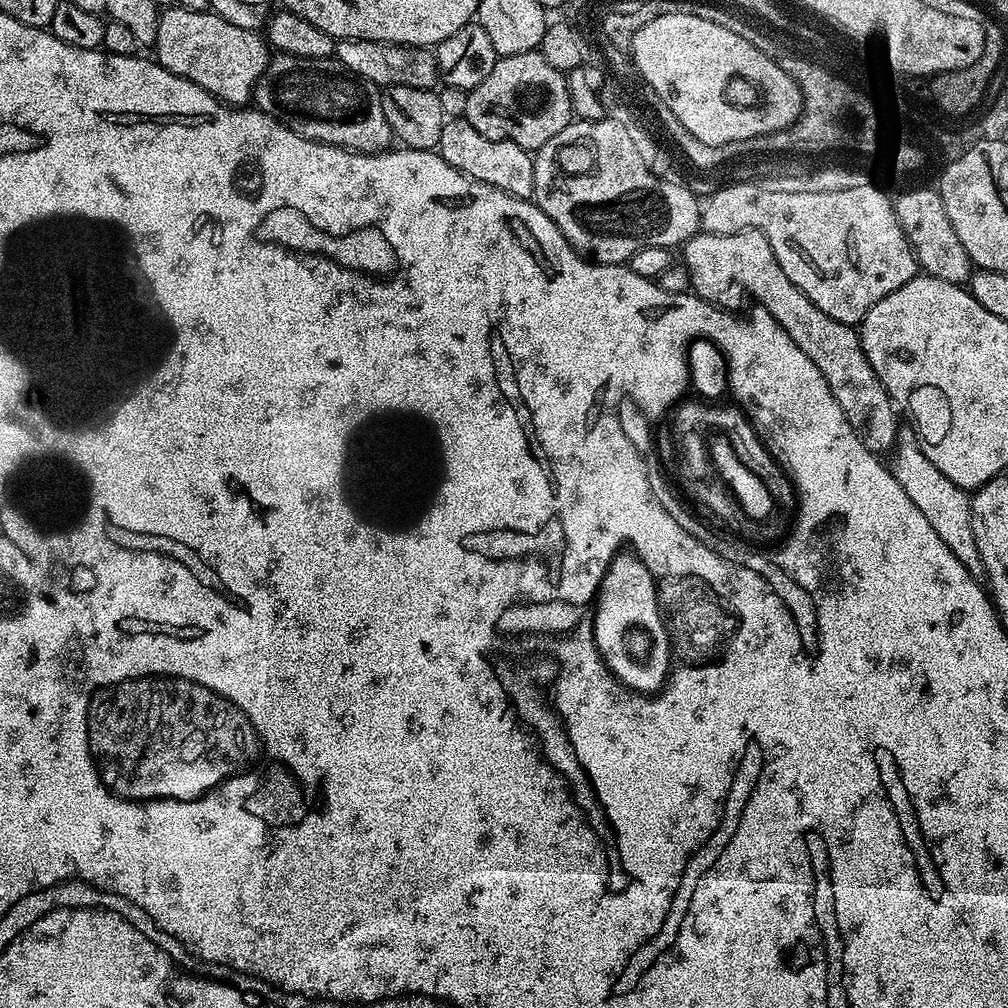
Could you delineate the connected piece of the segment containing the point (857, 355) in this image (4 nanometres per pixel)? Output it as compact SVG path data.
M743 228L734 234L714 234L701 230L683 244L682 252L682 263L688 272L691 291L695 295L701 300L716 302L731 284L745 288L756 299L755 303L766 309L770 318L774 318L774 322L778 322L778 326L782 326L782 330L790 334L794 346L798 346L798 350L802 350L802 354L806 354L806 358L810 358L810 362L814 362L814 366L822 370L822 378L826 378L826 386L830 386L830 394L834 394L838 406L842 406L842 414L846 414L850 426L854 426L856 432L862 428L880 428L880 392L884 387L862 350L859 331L854 330L851 324L843 324L822 314L822 310L818 310L818 306L814 306L814 302L810 302L810 298L806 298L806 294L802 294L802 290L798 290L794 282L790 282L790 278L786 278L782 266L778 266L778 258L774 258L774 250L770 250L766 234L762 234L757 228Z

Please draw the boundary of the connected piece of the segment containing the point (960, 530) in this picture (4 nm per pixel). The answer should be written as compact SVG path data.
M904 426L897 431L896 443L890 452L891 456L890 467L894 478L898 486L906 490L910 502L914 502L918 510L922 510L926 522L934 526L938 538L942 538L942 542L950 546L950 554L954 554L954 558L958 558L958 562L962 562L962 566L966 566L966 570L970 570L972 576L983 577L984 567L982 558L978 554L978 542L974 542L972 502L969 493L965 489L954 486L954 482L950 482L950 478L946 478L946 474L942 474L942 470L938 470L938 466L934 466L934 462L930 462L926 454L922 454L920 442L916 439L916 433L911 427Z

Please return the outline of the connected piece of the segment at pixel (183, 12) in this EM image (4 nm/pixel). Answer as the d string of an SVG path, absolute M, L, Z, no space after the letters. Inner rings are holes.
M181 6L172 12L172 61L174 74L202 86L215 100L244 106L253 99L256 84L266 70L270 48L259 31L234 26L209 10L195 12Z

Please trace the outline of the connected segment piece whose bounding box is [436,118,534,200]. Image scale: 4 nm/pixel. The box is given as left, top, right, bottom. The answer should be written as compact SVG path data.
M466 118L445 119L442 126L442 138L438 138L436 148L440 156L454 170L474 178L478 182L486 182L498 190L523 200L529 199L534 190L534 159L529 149L518 146L512 140L495 140L486 138L486 134L478 134L474 126Z

